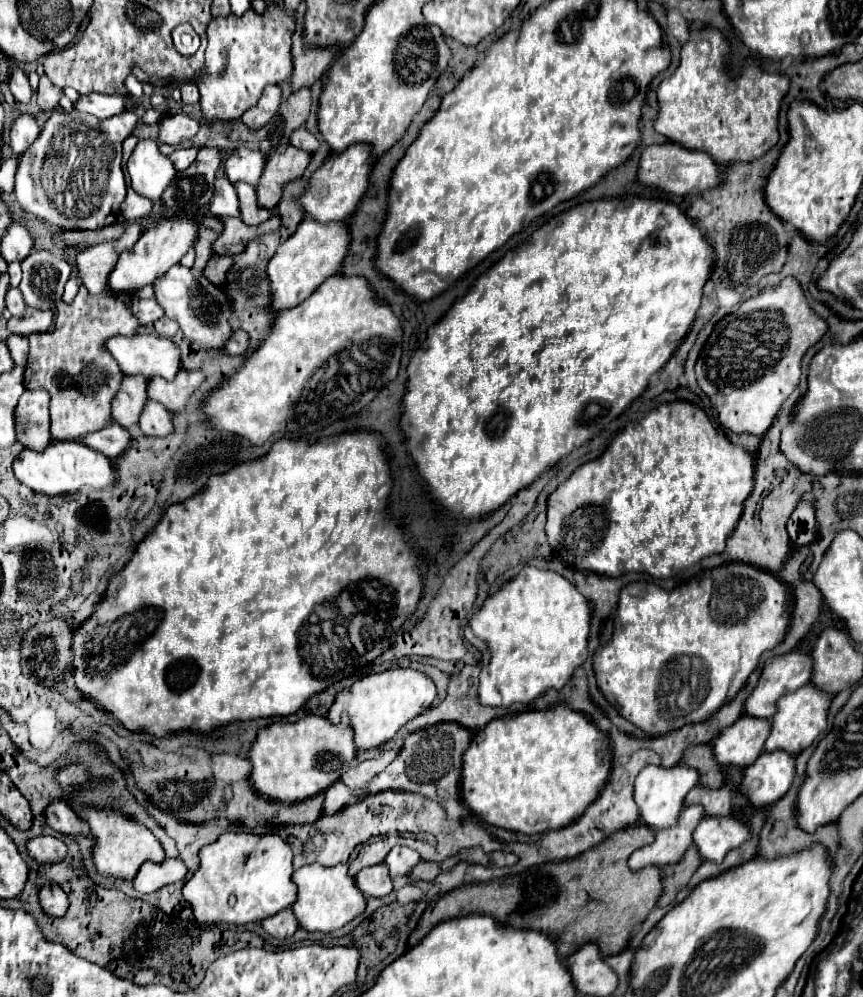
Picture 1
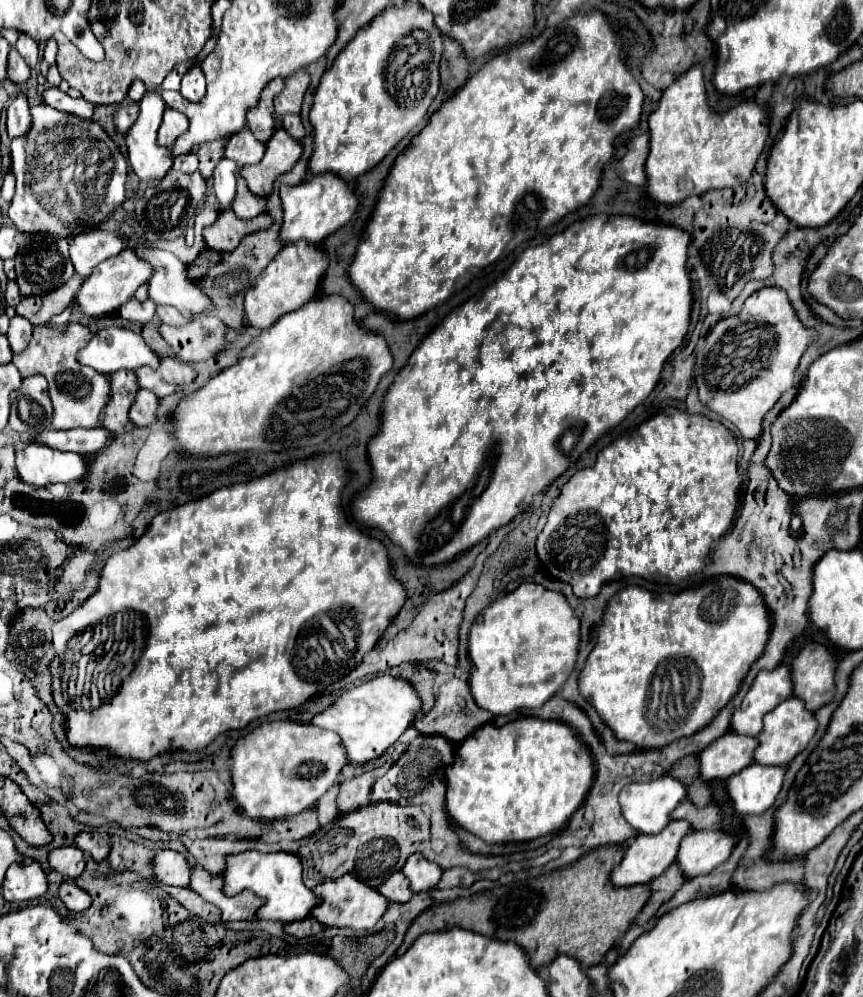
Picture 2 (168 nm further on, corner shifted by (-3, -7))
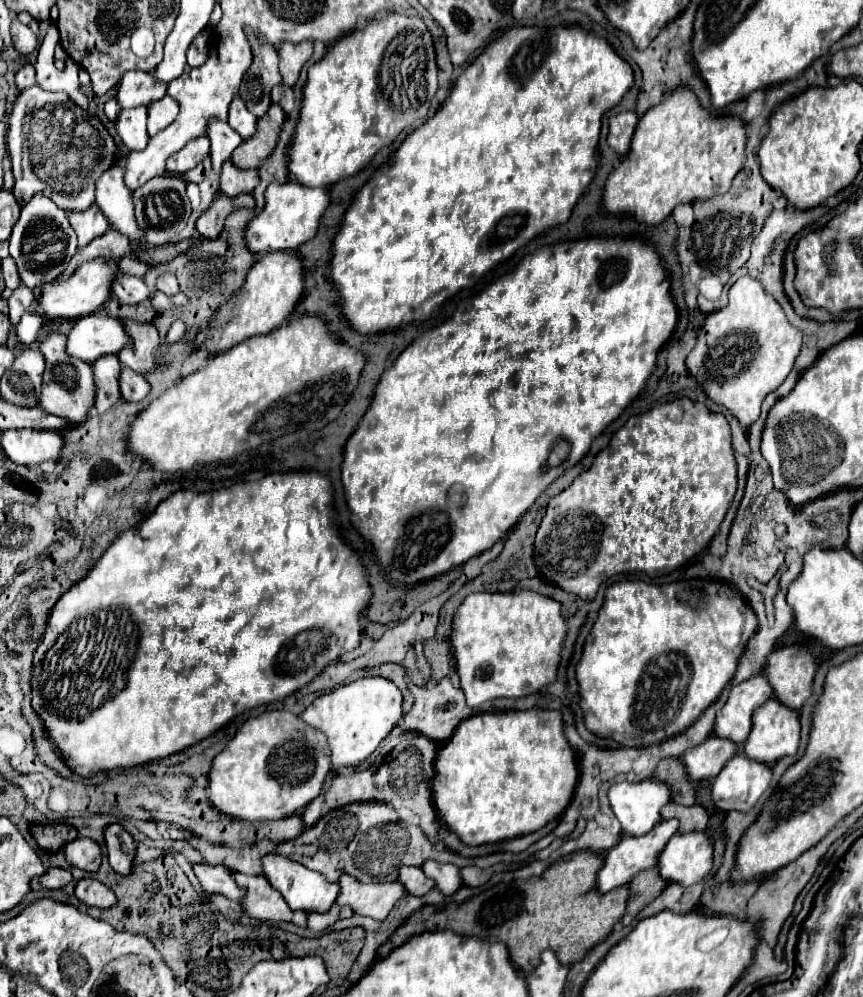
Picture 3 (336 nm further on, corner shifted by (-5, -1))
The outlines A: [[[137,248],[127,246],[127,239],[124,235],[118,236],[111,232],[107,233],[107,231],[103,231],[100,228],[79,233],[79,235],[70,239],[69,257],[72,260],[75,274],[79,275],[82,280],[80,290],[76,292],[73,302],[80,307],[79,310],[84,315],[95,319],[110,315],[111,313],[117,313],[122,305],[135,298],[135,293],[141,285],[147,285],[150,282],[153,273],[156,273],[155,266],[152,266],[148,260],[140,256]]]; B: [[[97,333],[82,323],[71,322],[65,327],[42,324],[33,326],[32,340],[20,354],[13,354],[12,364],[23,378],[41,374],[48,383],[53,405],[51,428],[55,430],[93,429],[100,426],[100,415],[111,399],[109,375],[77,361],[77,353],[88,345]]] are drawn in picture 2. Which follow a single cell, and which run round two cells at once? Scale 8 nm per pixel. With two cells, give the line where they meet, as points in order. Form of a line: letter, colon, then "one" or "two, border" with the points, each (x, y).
A: two, border (126, 245), (114, 256), (102, 260), (82, 281)
B: one

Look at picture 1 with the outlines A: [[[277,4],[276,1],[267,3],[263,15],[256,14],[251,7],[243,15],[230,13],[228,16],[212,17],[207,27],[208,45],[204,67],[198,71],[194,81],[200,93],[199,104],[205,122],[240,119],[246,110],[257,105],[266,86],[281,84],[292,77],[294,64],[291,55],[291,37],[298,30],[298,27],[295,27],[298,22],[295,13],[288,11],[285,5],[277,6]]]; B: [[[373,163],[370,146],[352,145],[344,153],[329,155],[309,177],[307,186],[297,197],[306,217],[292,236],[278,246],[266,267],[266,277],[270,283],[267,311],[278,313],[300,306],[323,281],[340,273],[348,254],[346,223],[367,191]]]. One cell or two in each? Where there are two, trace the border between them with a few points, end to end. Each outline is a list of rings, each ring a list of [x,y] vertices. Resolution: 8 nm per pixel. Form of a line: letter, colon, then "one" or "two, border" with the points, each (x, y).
A: one
B: two, border (306, 217), (309, 216), (322, 223), (331, 221), (345, 223)

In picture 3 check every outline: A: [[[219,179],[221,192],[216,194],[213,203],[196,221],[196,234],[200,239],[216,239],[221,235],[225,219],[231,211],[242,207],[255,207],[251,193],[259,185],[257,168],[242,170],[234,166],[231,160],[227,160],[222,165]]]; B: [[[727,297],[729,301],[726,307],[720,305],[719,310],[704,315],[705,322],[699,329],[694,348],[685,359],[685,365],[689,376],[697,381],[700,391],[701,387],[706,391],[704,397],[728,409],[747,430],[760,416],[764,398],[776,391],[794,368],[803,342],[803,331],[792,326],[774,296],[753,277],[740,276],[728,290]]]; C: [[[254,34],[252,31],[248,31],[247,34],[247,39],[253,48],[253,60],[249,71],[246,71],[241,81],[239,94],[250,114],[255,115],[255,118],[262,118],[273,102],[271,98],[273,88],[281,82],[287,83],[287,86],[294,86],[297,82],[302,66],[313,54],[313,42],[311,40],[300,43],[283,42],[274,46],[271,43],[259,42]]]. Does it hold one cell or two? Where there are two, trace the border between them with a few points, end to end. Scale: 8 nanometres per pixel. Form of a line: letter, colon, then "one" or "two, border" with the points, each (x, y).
A: two, border (220, 192), (231, 197), (242, 192), (250, 194)
B: one
C: two, border (277, 46), (278, 68), (282, 81)

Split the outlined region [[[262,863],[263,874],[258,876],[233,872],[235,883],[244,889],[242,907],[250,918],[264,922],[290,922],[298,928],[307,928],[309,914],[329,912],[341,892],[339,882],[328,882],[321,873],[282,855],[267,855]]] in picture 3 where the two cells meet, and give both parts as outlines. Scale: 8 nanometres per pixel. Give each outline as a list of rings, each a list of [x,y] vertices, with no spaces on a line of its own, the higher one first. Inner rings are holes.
[[[267,855],[262,859],[263,876],[283,895],[283,899],[292,910],[302,910],[310,913],[327,913],[335,904],[335,898],[341,892],[339,882],[328,882],[321,873],[302,866],[301,863],[282,857],[282,855]]]
[[[233,872],[235,883],[244,889],[242,907],[250,918],[264,922],[290,922],[298,928],[307,928],[309,913],[292,910],[283,895],[270,884],[266,876],[250,876]]]

